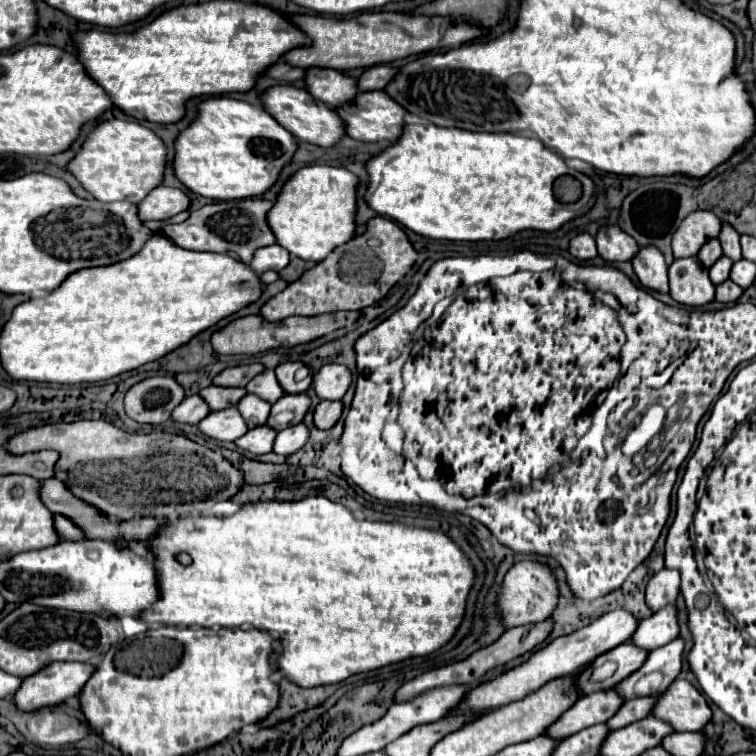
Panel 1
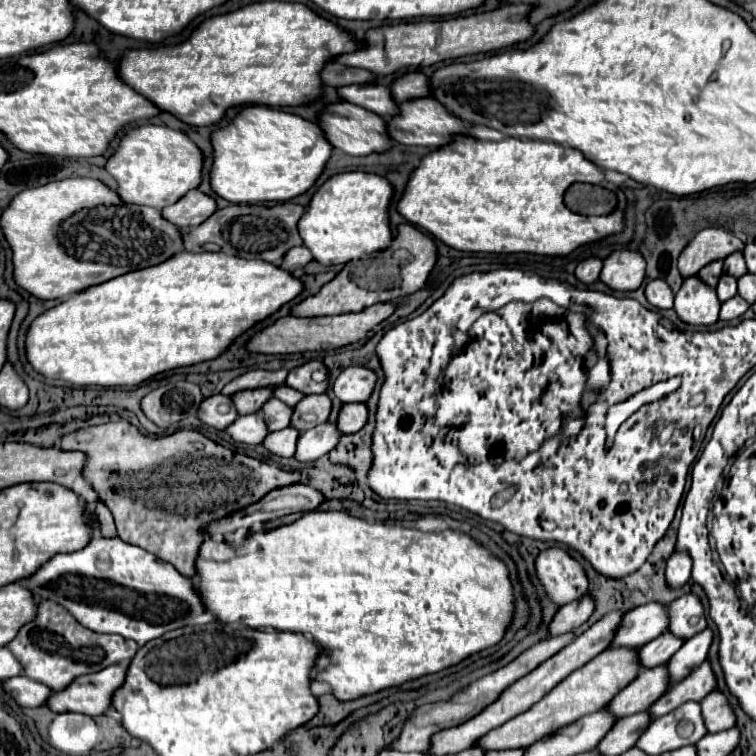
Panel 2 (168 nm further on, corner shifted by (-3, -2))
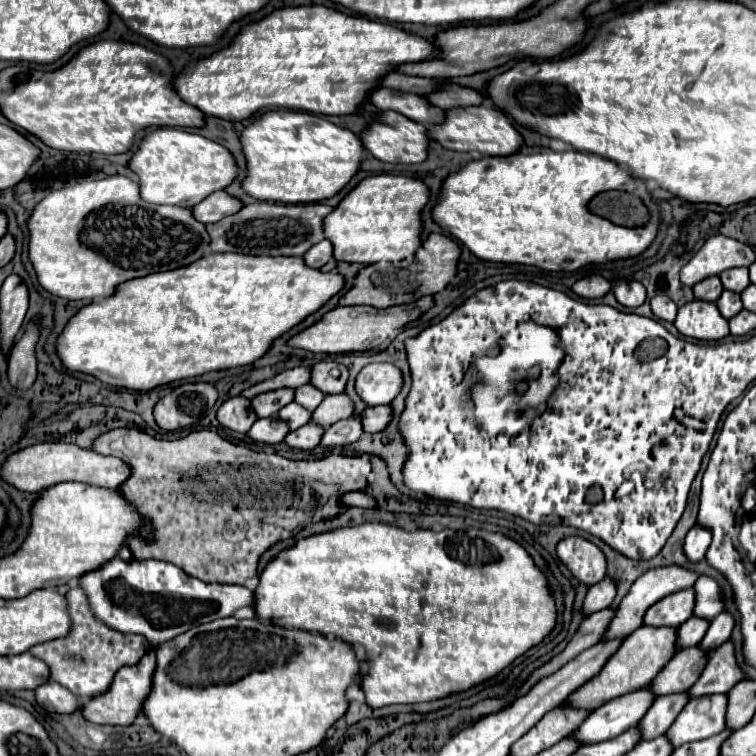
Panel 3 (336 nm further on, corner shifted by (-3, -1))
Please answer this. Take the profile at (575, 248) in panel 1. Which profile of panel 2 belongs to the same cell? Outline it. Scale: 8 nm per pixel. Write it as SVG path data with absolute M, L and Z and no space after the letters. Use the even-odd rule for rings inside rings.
M590 256L590 258L582 260L582 262L578 262L574 274L576 274L578 280L582 280L584 284L592 284L592 282L598 280L600 270L602 270L602 260L596 258L596 256Z

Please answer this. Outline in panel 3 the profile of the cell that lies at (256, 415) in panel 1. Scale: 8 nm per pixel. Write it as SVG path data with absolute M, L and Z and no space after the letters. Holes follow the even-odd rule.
M298 403L286 405L284 409L280 409L278 415L280 415L280 419L284 419L286 423L290 423L290 429L292 429L292 431L296 431L296 429L300 429L302 425L310 423L310 417L312 417L312 413L310 413L308 409L304 409L304 407L300 407Z

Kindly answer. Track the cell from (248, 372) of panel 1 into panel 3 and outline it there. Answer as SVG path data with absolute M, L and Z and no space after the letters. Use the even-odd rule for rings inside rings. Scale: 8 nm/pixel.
M296 367L296 369L286 369L282 373L278 373L276 377L268 379L268 381L262 381L250 389L246 389L242 395L252 399L260 393L268 393L268 391L274 391L274 389L280 389L280 387L292 387L292 389L298 389L302 387L304 383L310 381L310 367Z

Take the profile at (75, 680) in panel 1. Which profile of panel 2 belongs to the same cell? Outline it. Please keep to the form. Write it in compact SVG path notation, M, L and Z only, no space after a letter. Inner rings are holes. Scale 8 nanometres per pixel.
M126 662L108 666L106 670L94 674L82 674L66 690L50 692L46 706L52 712L80 712L88 716L98 716L110 708L112 692L122 686L126 674Z

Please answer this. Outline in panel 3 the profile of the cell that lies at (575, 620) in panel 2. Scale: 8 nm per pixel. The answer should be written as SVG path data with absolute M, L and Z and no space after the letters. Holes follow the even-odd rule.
M604 577L600 583L596 583L596 585L592 585L588 589L588 595L586 595L586 601L584 601L584 613L592 615L596 611L602 611L602 609L610 607L614 597L616 597L614 579L612 577Z

